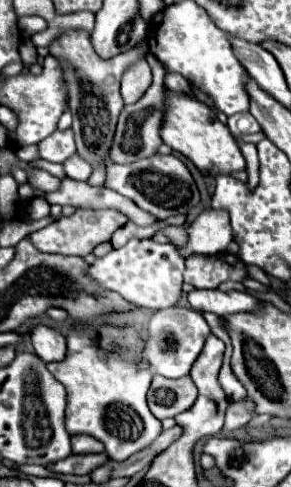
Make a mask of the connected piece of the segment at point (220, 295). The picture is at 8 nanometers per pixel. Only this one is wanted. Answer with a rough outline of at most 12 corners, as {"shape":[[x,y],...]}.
{"shape":[[194,289],[196,311],[230,315],[254,311],[256,297],[244,291]]}

